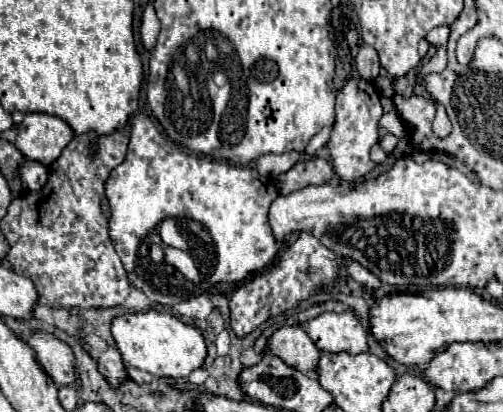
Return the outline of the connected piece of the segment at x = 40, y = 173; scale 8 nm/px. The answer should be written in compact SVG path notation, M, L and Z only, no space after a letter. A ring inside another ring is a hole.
M27 161L23 165L23 171L19 171L19 173L21 173L21 183L23 183L25 191L43 191L43 187L49 179L47 169L35 161Z

